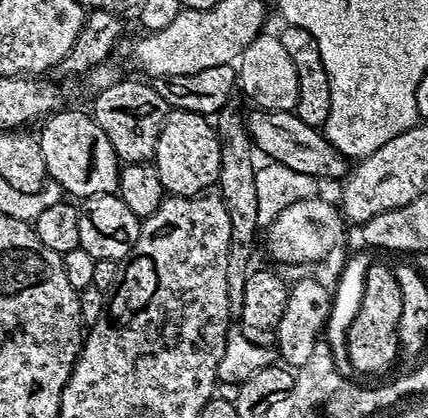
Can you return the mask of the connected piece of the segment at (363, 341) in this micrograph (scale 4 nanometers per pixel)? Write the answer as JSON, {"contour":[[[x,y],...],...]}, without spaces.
{"contour":[[[373,264],[366,272],[365,292],[354,322],[348,330],[350,362],[357,375],[380,374],[396,362],[401,353],[398,340],[398,320],[402,316],[402,288],[398,288],[396,271],[390,265]]]}

